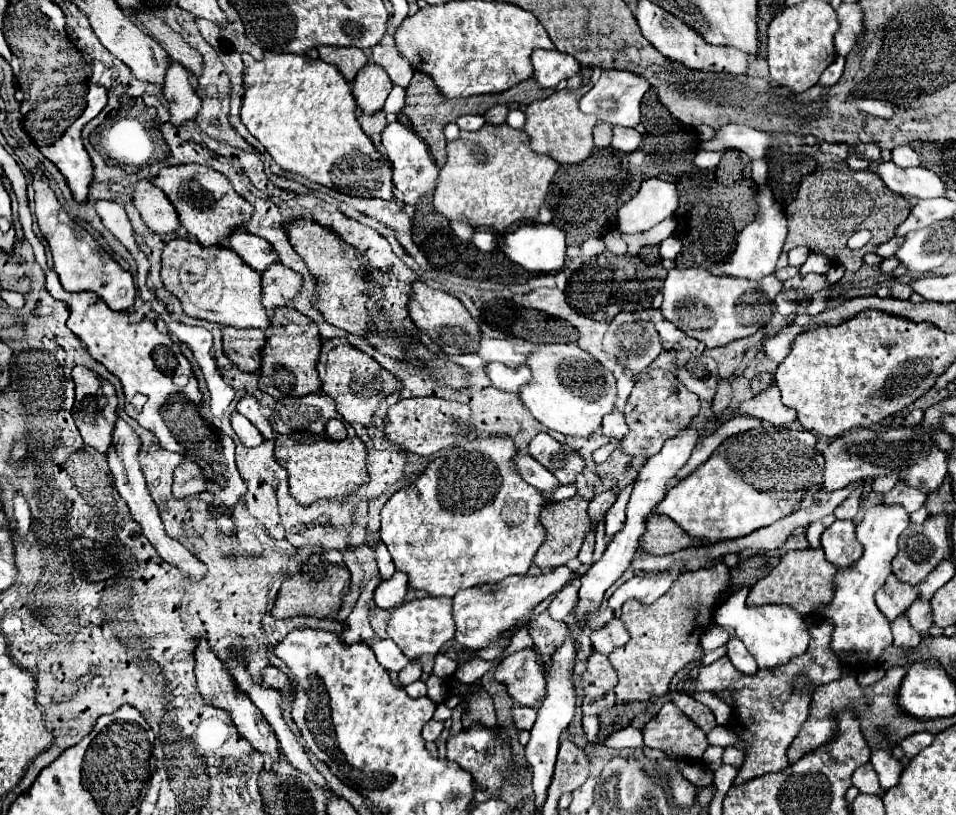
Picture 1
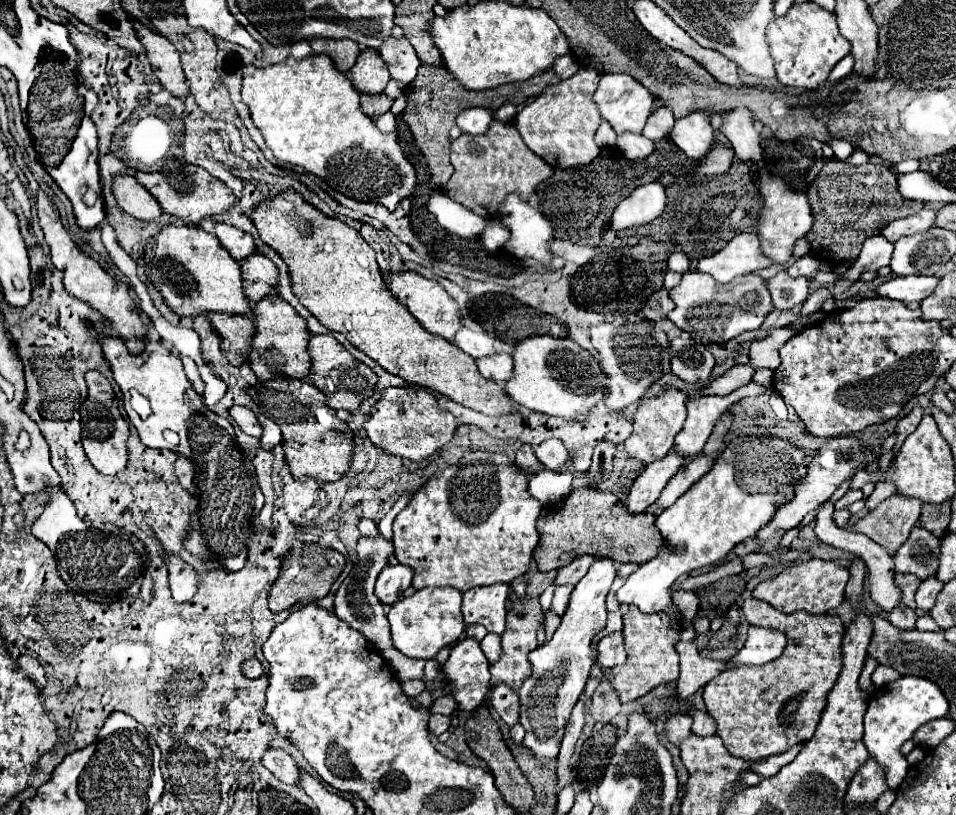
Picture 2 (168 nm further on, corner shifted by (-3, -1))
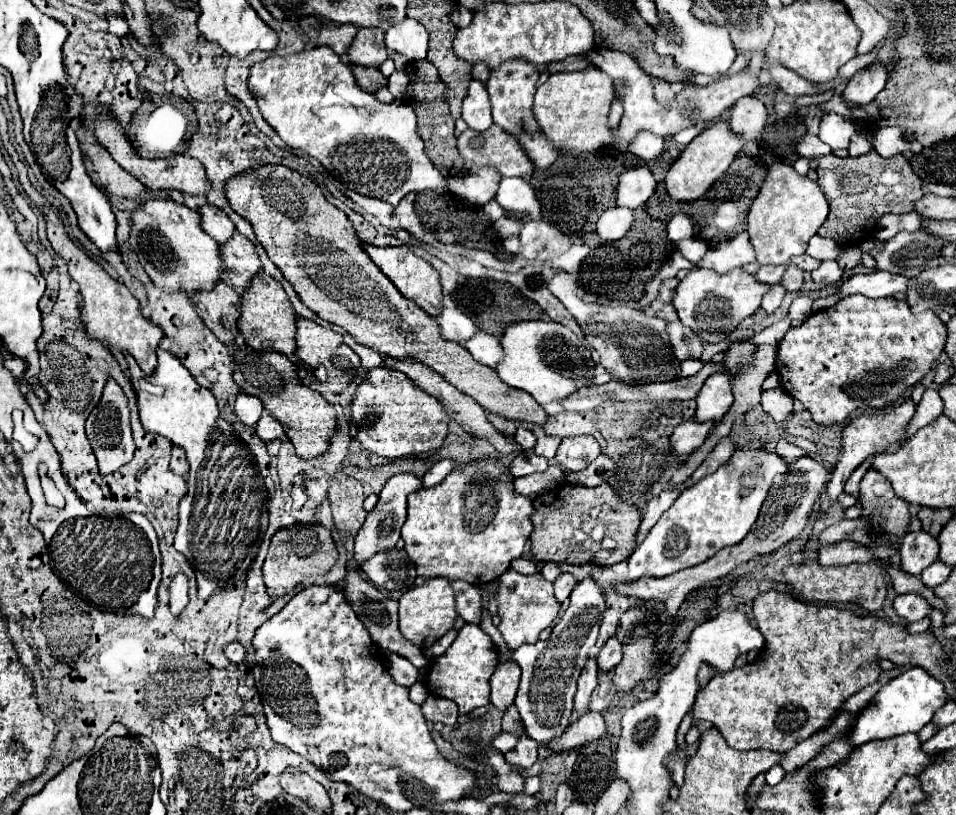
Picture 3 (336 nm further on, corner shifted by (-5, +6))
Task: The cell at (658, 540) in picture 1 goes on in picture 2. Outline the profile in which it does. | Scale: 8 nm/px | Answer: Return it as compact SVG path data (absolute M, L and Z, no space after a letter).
M593 487L573 489L565 501L545 505L537 519L537 531L541 539L533 551L533 559L537 561L539 571L561 569L585 553L593 557L611 557L619 563L641 565L657 557L663 547L663 537L655 527L653 513L627 515L613 493Z

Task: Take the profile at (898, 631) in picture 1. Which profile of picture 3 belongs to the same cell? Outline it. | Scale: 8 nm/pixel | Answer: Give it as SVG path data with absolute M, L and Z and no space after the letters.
M907 592L907 594L899 594L893 600L893 610L897 612L897 616L901 616L907 622L917 622L929 616L929 612L933 610L933 606L915 592Z

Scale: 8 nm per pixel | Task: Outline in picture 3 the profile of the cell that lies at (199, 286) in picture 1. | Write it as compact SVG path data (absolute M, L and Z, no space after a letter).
M171 198L145 200L131 210L129 244L149 278L163 290L207 290L221 278L223 262L219 256L219 244L211 236L203 234L199 228L199 214L195 210L173 202Z

